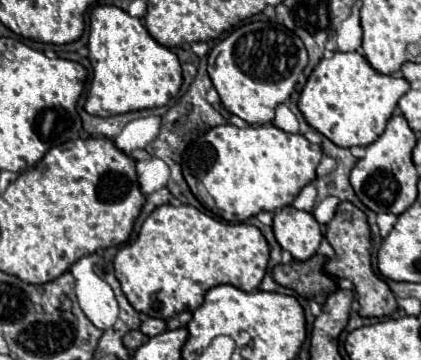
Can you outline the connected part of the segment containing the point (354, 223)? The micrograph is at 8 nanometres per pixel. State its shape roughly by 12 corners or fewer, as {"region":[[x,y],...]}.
{"region":[[341,201],[325,227],[323,271],[353,283],[361,317],[387,317],[393,293],[371,267],[365,213]]}

